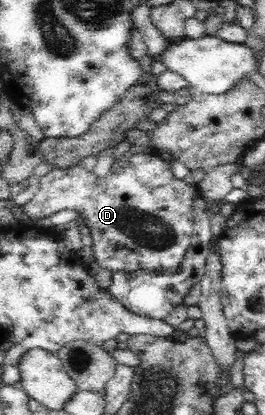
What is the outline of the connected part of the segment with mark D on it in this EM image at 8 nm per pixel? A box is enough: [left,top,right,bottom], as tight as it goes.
[23,152,195,274]

